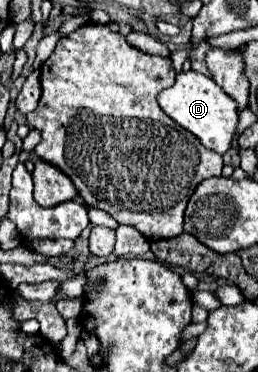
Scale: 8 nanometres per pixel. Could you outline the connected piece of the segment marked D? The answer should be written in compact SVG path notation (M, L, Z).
M196 71L180 73L176 77L176 83L158 95L158 103L162 111L170 115L180 127L196 135L206 149L216 151L220 155L230 149L238 129L238 103L230 99L224 89L218 87L210 77Z

